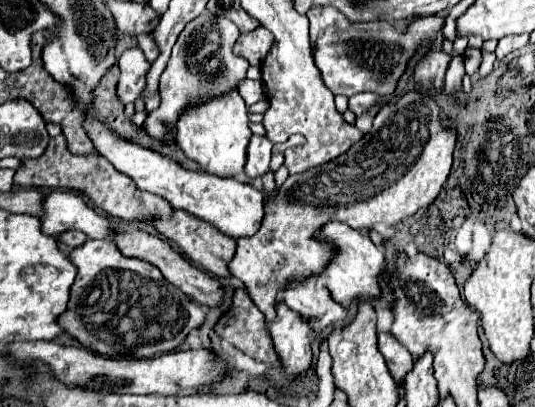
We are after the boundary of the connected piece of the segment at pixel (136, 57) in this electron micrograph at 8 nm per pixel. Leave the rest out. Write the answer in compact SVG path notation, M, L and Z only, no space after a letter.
M130 48L120 56L120 82L118 82L118 98L128 104L136 102L146 88L146 72L150 70L150 62L146 60L140 48Z

